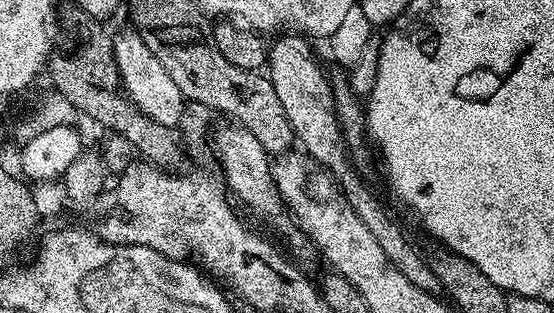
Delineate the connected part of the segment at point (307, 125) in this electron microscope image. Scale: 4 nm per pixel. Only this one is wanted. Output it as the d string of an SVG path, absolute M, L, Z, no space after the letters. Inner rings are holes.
M283 34L276 40L279 41L276 44L272 43L267 53L266 71L277 92L278 101L285 110L298 147L306 155L313 157L320 169L330 173L343 195L355 207L357 218L361 218L361 222L369 226L373 238L377 238L385 258L389 258L389 262L393 262L393 266L397 266L397 270L401 270L401 274L405 274L405 278L409 278L413 286L432 294L438 293L441 285L434 267L423 261L422 254L411 245L410 238L403 236L402 230L387 217L382 206L371 197L371 192L363 185L362 178L351 169L351 164L347 161L347 141L343 138L343 128L339 124L339 115L335 112L335 89L332 81L327 81L327 76L323 73L314 50L311 49L312 41L302 34Z

